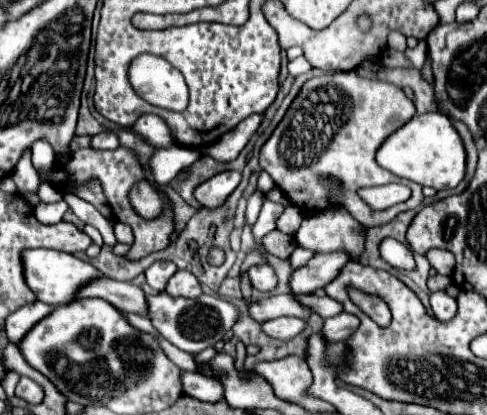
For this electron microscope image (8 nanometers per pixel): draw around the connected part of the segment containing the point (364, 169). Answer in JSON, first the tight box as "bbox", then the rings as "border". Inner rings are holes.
{"bbox":[260,71,424,227],"border":[[[338,71],[312,77],[304,83],[272,137],[264,143],[260,151],[260,167],[274,179],[276,187],[288,197],[288,201],[300,207],[304,215],[314,215],[330,207],[342,207],[364,227],[384,225],[402,211],[418,209],[424,199],[418,183],[402,181],[386,169],[380,169],[374,159],[384,139],[414,115],[414,103],[400,87],[392,83],[362,79],[356,75],[356,71]],[[318,177],[336,179],[342,185],[342,197],[334,197],[332,189],[318,189]],[[394,181],[408,183],[412,197],[386,211],[372,211],[356,193],[360,187],[376,187]]]}

